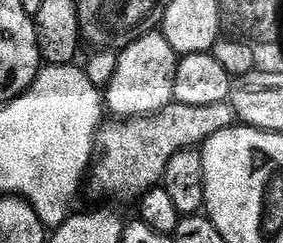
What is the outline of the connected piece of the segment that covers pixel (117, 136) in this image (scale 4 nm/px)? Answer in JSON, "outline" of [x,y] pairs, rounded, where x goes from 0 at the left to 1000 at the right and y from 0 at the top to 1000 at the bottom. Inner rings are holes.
{"outline":[[[615,416],[551,469],[495,486],[420,486],[360,498],[343,539],[339,613],[350,630],[322,683],[329,782],[413,831],[495,823],[527,782],[580,753],[583,712],[622,634],[721,605],[724,580],[806,519],[827,514],[830,473],[806,416],[774,428],[647,428]],[[399,498],[399,502],[385,502]]]}

